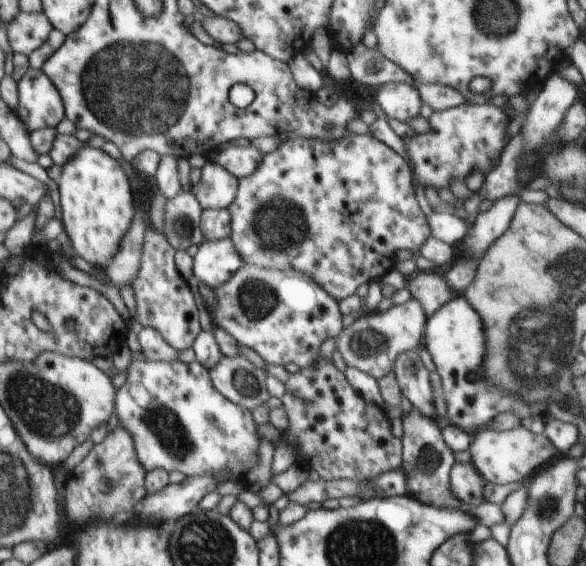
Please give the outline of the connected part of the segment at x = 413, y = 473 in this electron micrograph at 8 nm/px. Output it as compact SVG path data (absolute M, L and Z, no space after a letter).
M413 408L410 415L402 417L404 435L402 439L402 464L400 470L406 479L406 493L422 504L438 508L459 508L470 516L473 516L479 524L493 526L503 524L506 517L503 508L499 504L483 502L478 506L470 506L468 503L459 501L452 492L450 473L456 462L445 441L443 441L442 430L436 423L425 417L418 409Z

